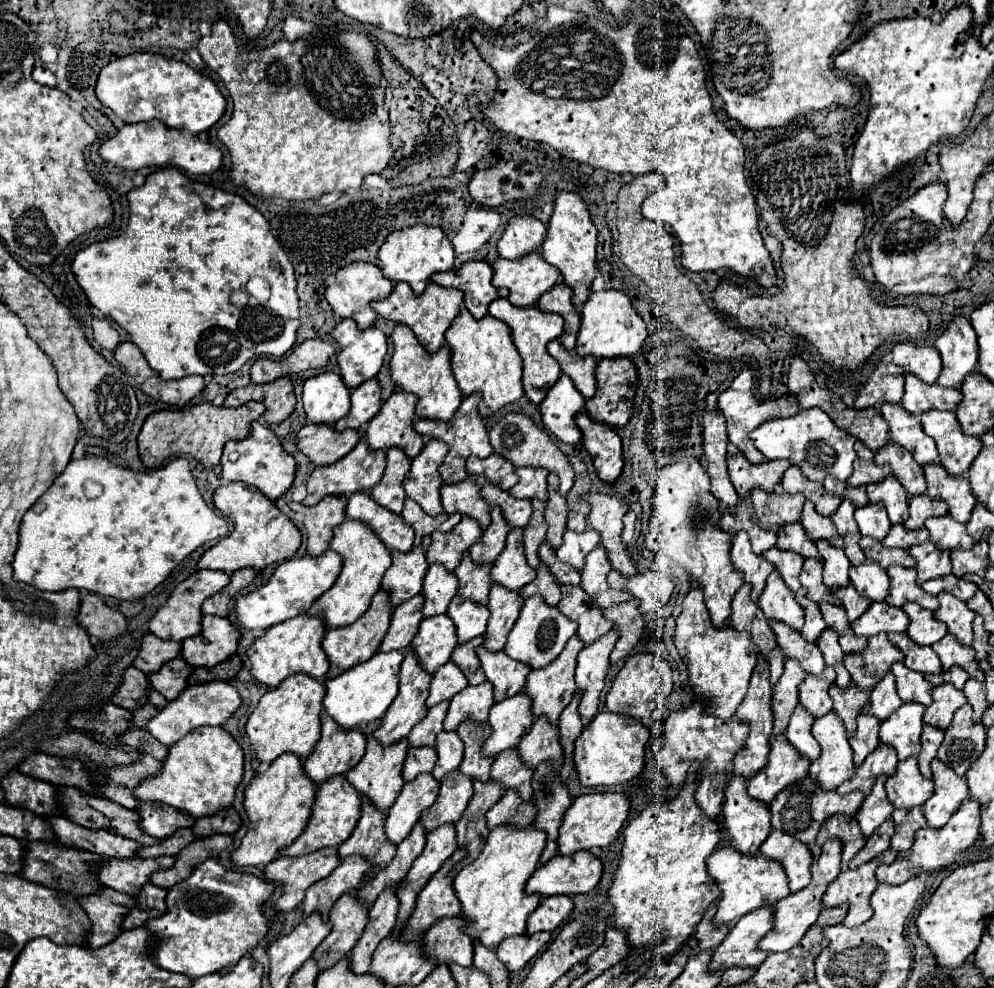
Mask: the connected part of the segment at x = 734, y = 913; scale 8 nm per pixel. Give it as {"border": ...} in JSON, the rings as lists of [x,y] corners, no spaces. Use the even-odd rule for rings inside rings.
{"border":[[[725,846],[725,848],[715,850],[707,858],[707,870],[709,870],[709,876],[713,876],[721,888],[715,924],[725,924],[725,922],[733,924],[741,916],[749,914],[751,910],[763,906],[763,904],[775,904],[789,894],[787,874],[785,874],[783,866],[779,866],[779,862],[775,862],[773,858],[763,858],[763,854],[745,856],[745,854],[739,854],[735,848]]]}

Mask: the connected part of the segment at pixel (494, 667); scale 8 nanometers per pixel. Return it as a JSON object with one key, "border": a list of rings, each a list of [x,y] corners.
{"border":[[[483,644],[479,646],[477,656],[481,660],[487,680],[495,688],[495,702],[501,702],[501,700],[517,694],[525,686],[527,674],[531,670],[527,664],[507,658],[507,654],[503,650],[491,652]]]}

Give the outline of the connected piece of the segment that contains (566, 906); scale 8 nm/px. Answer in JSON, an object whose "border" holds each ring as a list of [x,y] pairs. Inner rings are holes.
{"border":[[[557,894],[555,898],[543,898],[539,908],[527,920],[527,934],[535,932],[553,932],[559,924],[563,924],[573,910],[573,902],[565,894]]]}

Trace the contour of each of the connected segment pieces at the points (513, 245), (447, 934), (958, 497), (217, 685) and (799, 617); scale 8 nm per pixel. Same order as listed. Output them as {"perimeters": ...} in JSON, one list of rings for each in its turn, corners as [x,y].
{"perimeters":[[[[513,216],[507,226],[503,236],[497,242],[497,252],[499,256],[507,260],[521,258],[529,252],[535,252],[541,248],[545,240],[545,226],[533,216]]],[[[463,916],[443,918],[443,922],[435,922],[423,940],[425,954],[437,964],[457,962],[461,966],[471,966],[473,942],[471,938],[463,938],[463,934],[459,934],[459,926],[463,926]]],[[[939,464],[925,466],[923,470],[927,478],[927,494],[931,498],[945,500],[949,506],[949,514],[955,520],[967,524],[971,510],[977,504],[975,496],[971,494],[971,486],[967,478],[965,476],[951,478],[951,474],[947,474],[947,470],[943,470],[943,466]]],[[[207,682],[199,686],[189,686],[181,692],[181,696],[173,702],[169,702],[149,724],[147,730],[165,746],[173,746],[179,742],[185,734],[193,732],[201,726],[221,726],[225,724],[235,710],[241,706],[239,692],[229,682]]],[[[775,570],[757,600],[759,608],[767,618],[781,620],[795,630],[803,628],[803,608],[795,602],[795,596],[787,586],[783,586],[783,578],[779,578],[779,570]]]]}

